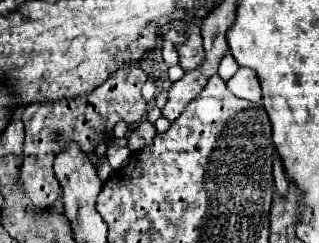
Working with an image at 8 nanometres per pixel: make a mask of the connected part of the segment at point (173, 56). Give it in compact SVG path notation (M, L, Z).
M164 42L162 46L162 56L164 56L164 62L168 66L176 66L178 64L178 52L176 52L176 46L172 42Z

